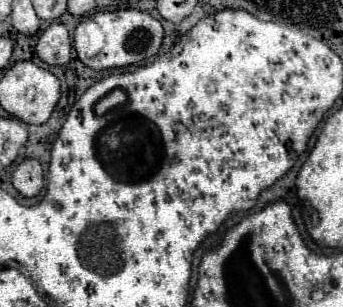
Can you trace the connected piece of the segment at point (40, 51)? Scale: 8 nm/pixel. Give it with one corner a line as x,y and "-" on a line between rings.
53,22
37,42
37,56
49,66
63,66
71,60
71,38
61,22

